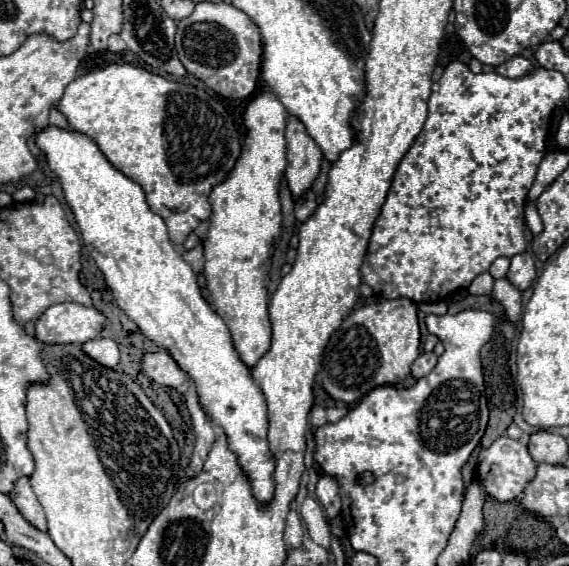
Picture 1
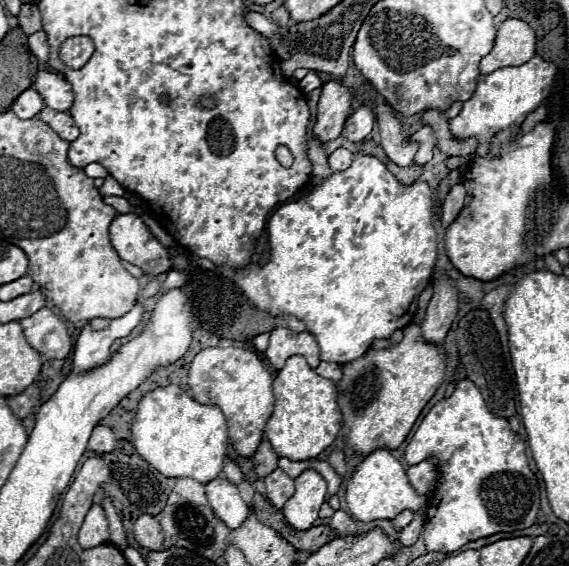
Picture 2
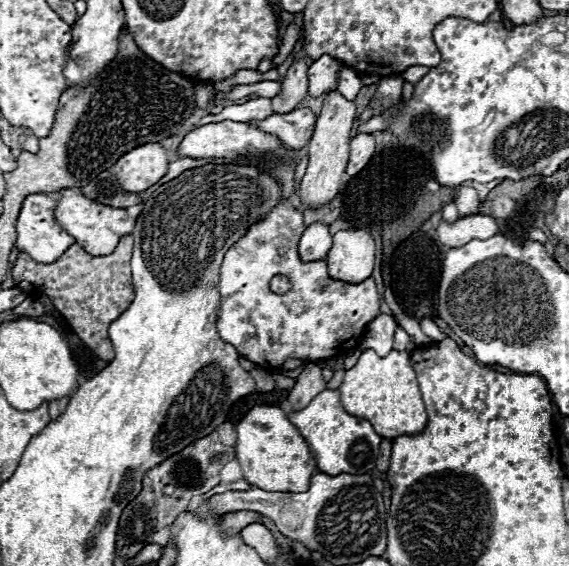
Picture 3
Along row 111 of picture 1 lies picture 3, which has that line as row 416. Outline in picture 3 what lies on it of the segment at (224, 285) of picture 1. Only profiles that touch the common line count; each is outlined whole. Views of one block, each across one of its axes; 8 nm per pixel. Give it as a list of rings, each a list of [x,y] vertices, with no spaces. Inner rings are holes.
[[[254,406],[236,426],[236,458],[242,466],[244,480],[268,492],[306,492],[310,476],[318,472],[316,458],[304,436],[290,424],[286,414],[276,406]]]

